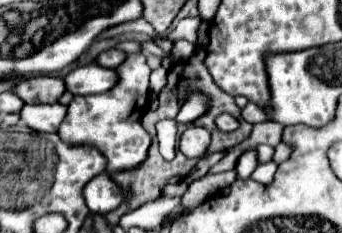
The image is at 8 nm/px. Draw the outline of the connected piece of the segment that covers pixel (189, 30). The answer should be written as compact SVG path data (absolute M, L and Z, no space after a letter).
M183 18L183 20L177 22L175 30L171 30L167 38L169 38L169 40L185 38L185 40L189 40L191 44L199 44L199 34L197 34L199 24L201 24L199 18Z

